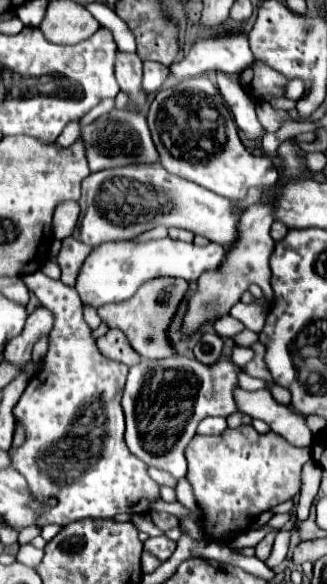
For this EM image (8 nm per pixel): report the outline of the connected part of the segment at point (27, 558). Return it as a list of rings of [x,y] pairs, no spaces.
[[[25,544],[17,552],[17,560],[23,562],[23,564],[27,564],[27,566],[31,566],[31,568],[35,568],[43,560],[43,550],[37,550],[31,544]]]

